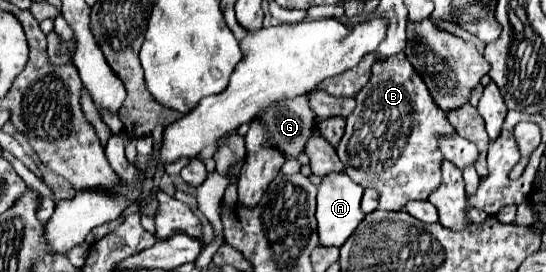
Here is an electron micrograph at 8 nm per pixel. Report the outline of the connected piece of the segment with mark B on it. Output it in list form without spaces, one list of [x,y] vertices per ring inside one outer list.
[[[395,54],[373,66],[373,76],[357,96],[357,108],[347,118],[345,136],[337,146],[347,176],[363,188],[379,192],[381,210],[405,210],[409,200],[427,200],[441,186],[443,154],[437,136],[453,136],[453,126],[433,106],[429,90],[405,54]]]

